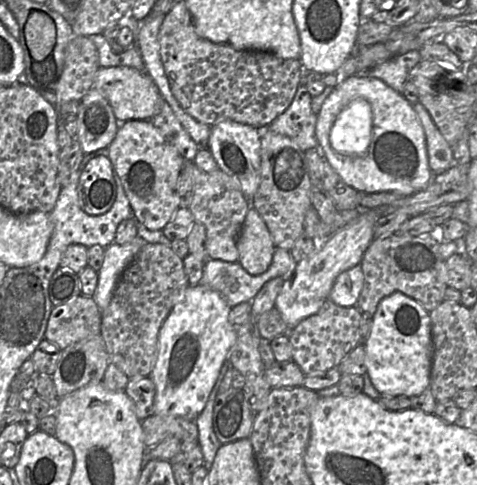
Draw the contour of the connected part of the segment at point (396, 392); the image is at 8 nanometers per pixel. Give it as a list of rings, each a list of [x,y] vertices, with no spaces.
[[[401,292],[383,298],[373,314],[370,333],[362,342],[365,346],[367,373],[381,395],[414,397],[429,387],[433,356],[430,315],[418,301]]]

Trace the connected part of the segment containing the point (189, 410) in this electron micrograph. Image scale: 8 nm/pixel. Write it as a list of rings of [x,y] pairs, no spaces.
[[[201,284],[188,286],[164,320],[158,334],[155,366],[150,378],[155,384],[154,414],[194,420],[203,411],[220,369],[237,337],[237,328],[229,322],[231,307],[215,290]]]

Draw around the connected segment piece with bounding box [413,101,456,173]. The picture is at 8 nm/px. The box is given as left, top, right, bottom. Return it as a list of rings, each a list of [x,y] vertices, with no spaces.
[[[419,101],[413,105],[413,109],[425,132],[428,162],[431,171],[433,173],[445,172],[456,164],[453,148],[442,136],[429,112]]]

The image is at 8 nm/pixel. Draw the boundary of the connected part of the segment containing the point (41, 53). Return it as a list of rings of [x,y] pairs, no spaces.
[[[42,11],[29,14],[25,24],[27,45],[36,59],[46,57],[56,41],[56,26],[52,18]]]

